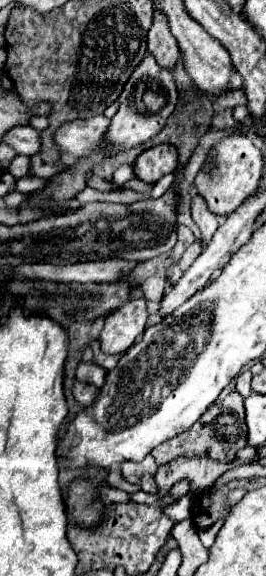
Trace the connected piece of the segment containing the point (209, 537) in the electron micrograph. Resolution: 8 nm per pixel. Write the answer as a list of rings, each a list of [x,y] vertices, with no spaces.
[[[221,517],[221,519],[219,519],[211,527],[209,527],[207,529],[201,529],[201,531],[198,531],[199,538],[206,548],[209,549],[213,545],[213,543],[217,537],[217,534],[218,534],[219,530],[221,529],[224,521],[225,521],[225,519],[223,519],[223,517]]]

